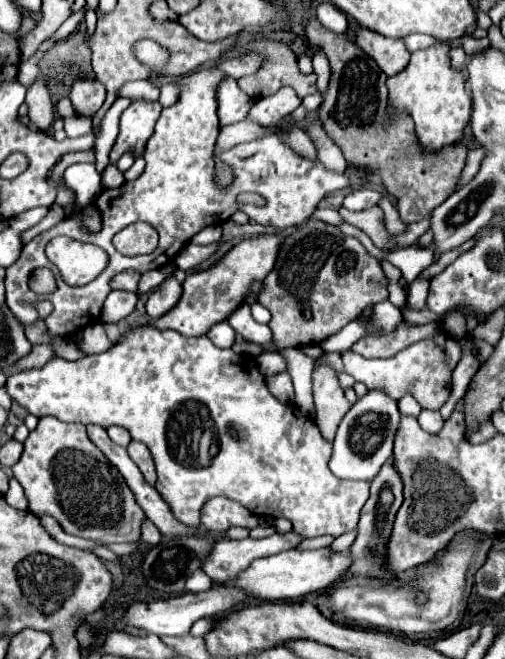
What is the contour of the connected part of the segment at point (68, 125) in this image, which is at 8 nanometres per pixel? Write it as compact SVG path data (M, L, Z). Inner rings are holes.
M64 119L64 129L68 137L78 137L92 131L92 121L78 121L78 119Z

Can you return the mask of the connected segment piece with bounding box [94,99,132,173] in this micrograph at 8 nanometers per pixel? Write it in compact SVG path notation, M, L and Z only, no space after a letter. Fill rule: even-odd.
M116 99L116 103L106 111L98 125L98 135L96 135L96 169L98 173L108 165L108 153L112 149L112 143L116 141L116 131L118 131L118 119L120 113L130 105L132 99Z

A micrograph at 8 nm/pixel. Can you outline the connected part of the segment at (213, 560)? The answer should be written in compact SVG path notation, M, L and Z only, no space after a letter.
M274 533L266 539L240 539L232 541L228 537L212 543L212 555L204 559L202 571L216 583L232 581L240 571L244 571L254 559L276 555L280 551L294 549L302 539L296 533Z

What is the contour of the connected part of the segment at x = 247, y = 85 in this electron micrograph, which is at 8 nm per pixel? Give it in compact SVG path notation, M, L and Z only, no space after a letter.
M270 39L252 41L252 43L250 43L250 53L258 53L258 55L264 57L262 67L260 67L254 75L246 75L246 77L238 79L238 87L240 87L250 99L258 101L258 99L270 97L270 95L274 95L274 93L276 93L280 87L284 87L284 85L292 87L292 89L298 91L298 93L302 91L302 93L300 93L300 99L306 97L306 95L316 93L316 73L312 73L312 75L300 73L300 69L298 69L298 59L296 59L296 55L290 51L290 47L288 47L286 43L270 41Z

